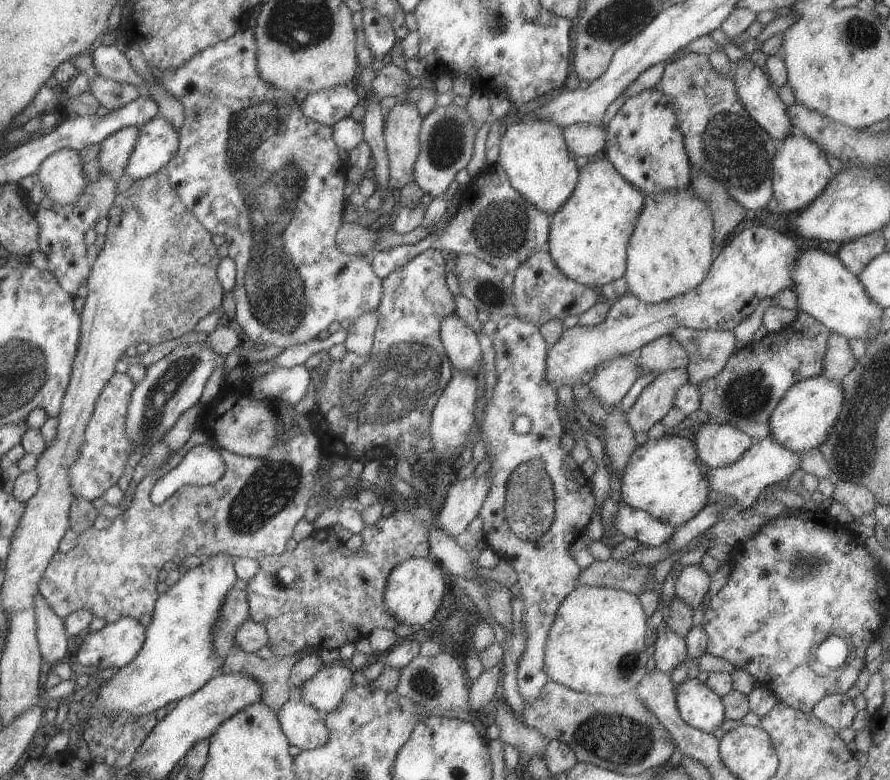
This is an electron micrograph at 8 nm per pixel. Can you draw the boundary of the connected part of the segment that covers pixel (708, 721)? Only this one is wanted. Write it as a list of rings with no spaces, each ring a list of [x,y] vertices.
[[[686,677],[674,692],[677,711],[684,724],[713,733],[726,720],[719,694],[697,678]]]

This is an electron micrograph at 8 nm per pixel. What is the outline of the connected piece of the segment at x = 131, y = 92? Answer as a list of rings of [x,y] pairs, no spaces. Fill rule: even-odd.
[[[95,74],[95,78],[88,80],[88,83],[88,91],[91,96],[99,102],[100,106],[109,111],[121,108],[139,97],[135,86],[103,78],[99,74]]]

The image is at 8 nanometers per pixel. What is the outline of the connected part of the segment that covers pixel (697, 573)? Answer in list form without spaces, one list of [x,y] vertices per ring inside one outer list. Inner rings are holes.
[[[700,564],[681,568],[675,582],[674,597],[683,600],[692,611],[704,601],[710,582],[710,576]]]

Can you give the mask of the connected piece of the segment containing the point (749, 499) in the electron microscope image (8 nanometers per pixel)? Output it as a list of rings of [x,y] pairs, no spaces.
[[[765,436],[757,444],[753,444],[747,452],[743,452],[743,456],[731,466],[715,469],[707,467],[707,486],[713,492],[719,492],[719,494],[733,498],[738,510],[747,510],[754,506],[755,498],[763,488],[788,479],[795,470],[800,468],[799,455],[797,452],[783,448],[779,442],[775,442],[773,436]]]

